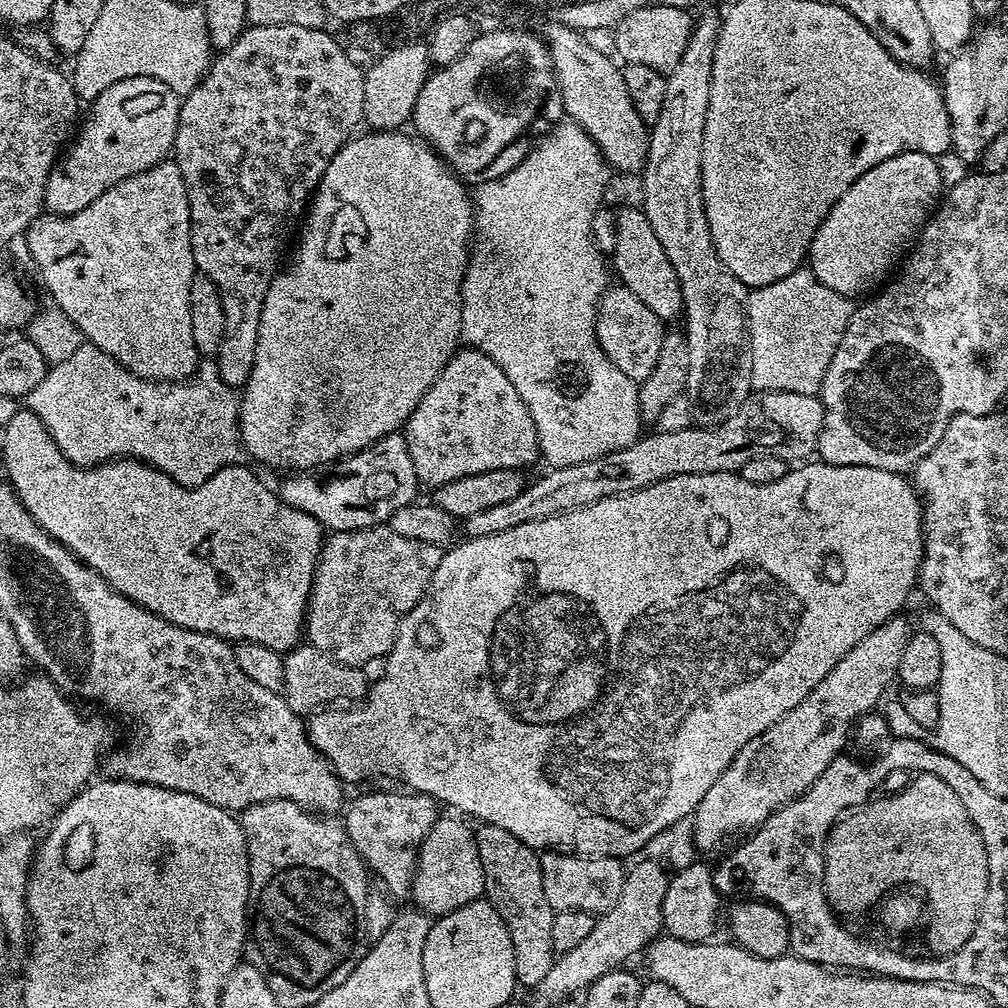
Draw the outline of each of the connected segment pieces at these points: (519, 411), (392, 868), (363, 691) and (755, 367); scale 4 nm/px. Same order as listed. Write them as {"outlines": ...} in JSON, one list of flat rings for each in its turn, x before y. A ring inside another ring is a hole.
{"outlines":[[[476,352,473,357,473,360,467,360,463,354,451,356,448,359,448,365,440,371,440,376,432,383,430,390,424,395,422,402,418,402,418,406,412,411,412,417,408,419,406,425,408,449,410,450,410,458,414,462,416,479,421,485,430,484,429,486,437,486,454,482,455,479,466,478,467,475,482,474,484,471,524,470,527,464,535,462,536,456,538,460,538,457,541,455,540,440,536,437,536,427,530,418,530,410,522,402,518,390,514,390,510,378,506,378,506,374,500,369,498,362,489,360,486,354]],[[368,792,343,809,342,823,349,841,367,865,367,871,384,883,390,895,407,897,416,876,420,843,436,825,438,804,427,794,404,792]],[[300,644,285,655,284,686,282,694,292,712,297,715,311,713,317,708,335,703,335,698,363,699,367,695,370,682,363,669,347,667,335,660,323,656,320,651,309,644]],[[804,266,785,280,753,288,747,295,746,339,752,357,753,389,817,395,830,358,852,320,853,301,819,284,816,275]]]}

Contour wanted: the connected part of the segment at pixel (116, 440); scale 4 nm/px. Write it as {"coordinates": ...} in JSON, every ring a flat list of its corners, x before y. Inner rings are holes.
{"coordinates":[[84,342,81,343,78,350,74,350,74,354,70,354,70,358,49,367,48,372,42,378,42,382,38,382,38,386,34,386,32,393,27,396,26,408,27,411,33,412,43,422,46,430,52,435,52,441,60,447,62,454,71,464,95,466,117,458,143,460,145,464,151,464,158,471,165,472,170,479,176,480,184,487,194,488,197,484,200,484,200,476,204,476,204,472,208,472,208,464,220,464,223,468,227,468,239,461,236,459,239,458,240,452,242,456,240,401,234,389,226,386,226,382,222,382,220,368,217,366,215,359,212,358,201,359,196,369,196,375,183,382,157,382,135,376,130,370,126,370,121,364,114,362,114,358,110,358,110,354,98,350,98,346],[208,440,220,440,220,452,216,452,216,444,212,444,212,456,208,456]]}

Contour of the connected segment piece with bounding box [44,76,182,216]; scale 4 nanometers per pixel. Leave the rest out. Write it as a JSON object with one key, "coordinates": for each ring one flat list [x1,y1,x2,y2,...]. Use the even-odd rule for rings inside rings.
{"coordinates":[[135,76,110,85,97,100,91,101,92,113,89,114,76,145,69,152,67,149,50,170,44,191,44,208,57,216,75,216,99,196,106,194,110,186,160,163,173,151,176,131,180,125,181,103,181,97,170,90,170,86,149,76]]}

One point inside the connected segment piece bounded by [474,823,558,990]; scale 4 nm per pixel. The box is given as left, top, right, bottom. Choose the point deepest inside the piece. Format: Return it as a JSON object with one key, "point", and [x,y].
{"point":[512,876]}

